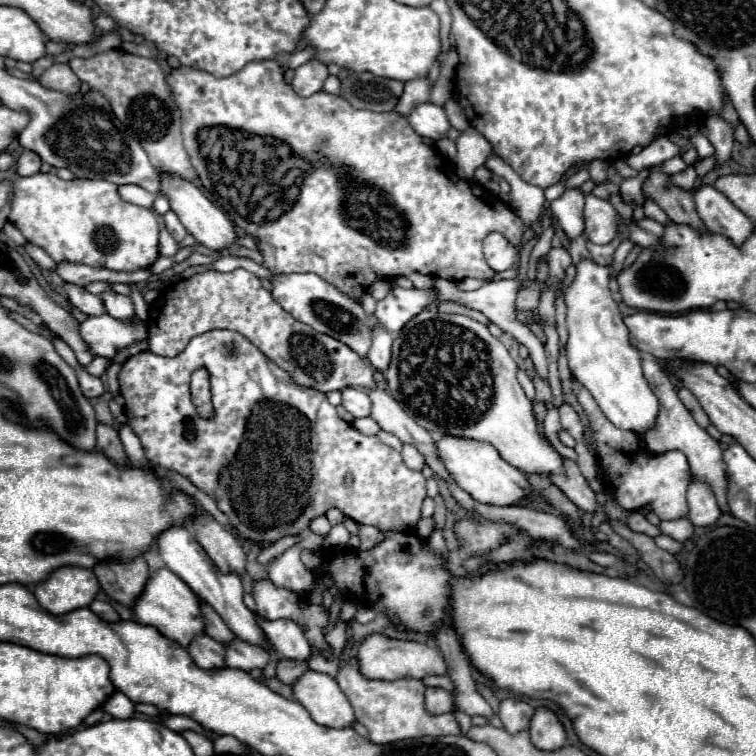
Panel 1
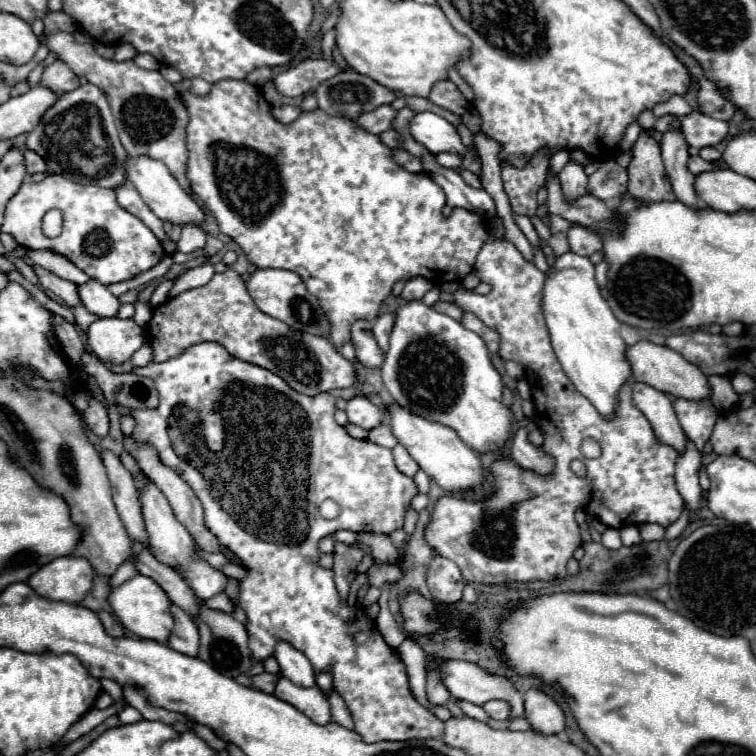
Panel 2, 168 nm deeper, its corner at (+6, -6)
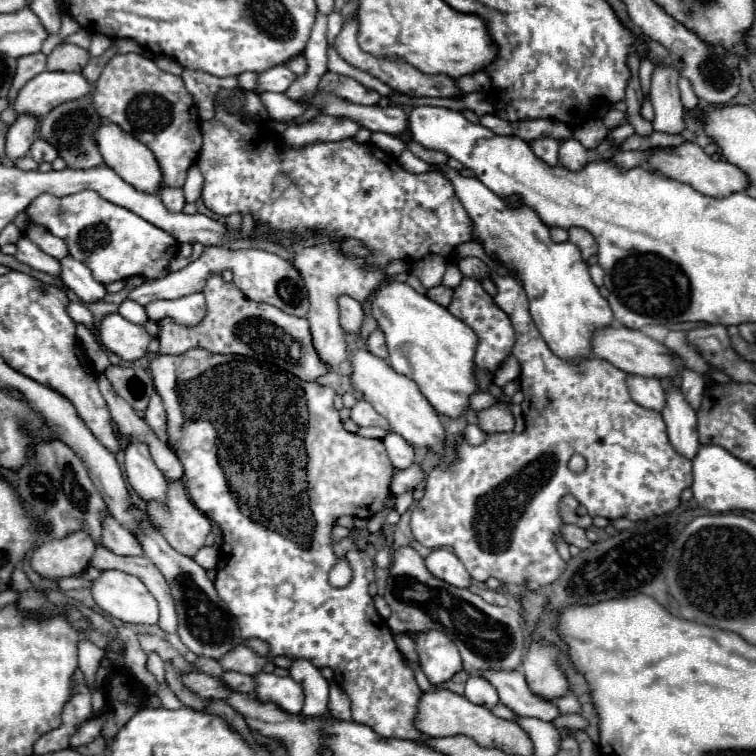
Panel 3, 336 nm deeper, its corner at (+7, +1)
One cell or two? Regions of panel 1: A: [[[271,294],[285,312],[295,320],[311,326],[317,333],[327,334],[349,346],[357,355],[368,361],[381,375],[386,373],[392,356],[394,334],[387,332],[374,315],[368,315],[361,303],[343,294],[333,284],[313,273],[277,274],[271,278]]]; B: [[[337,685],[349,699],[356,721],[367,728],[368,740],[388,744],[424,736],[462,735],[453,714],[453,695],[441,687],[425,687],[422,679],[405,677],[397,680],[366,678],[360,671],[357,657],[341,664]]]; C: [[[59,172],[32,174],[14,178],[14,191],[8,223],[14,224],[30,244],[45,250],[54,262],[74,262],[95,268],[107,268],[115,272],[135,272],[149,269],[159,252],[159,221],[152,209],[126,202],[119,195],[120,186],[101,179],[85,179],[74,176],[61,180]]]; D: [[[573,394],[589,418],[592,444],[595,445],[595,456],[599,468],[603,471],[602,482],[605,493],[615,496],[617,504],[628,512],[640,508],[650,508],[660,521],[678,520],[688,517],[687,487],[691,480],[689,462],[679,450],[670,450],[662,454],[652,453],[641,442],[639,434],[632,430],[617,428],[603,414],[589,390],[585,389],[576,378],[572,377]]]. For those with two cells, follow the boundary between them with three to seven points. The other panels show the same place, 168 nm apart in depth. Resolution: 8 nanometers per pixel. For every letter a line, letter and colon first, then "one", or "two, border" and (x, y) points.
A: two, border (377, 325), (371, 329), (371, 344), (367, 350), (366, 358)
B: two, border (426, 687), (423, 694), (424, 706), (434, 714), (448, 711), (452, 713)
C: one
D: one

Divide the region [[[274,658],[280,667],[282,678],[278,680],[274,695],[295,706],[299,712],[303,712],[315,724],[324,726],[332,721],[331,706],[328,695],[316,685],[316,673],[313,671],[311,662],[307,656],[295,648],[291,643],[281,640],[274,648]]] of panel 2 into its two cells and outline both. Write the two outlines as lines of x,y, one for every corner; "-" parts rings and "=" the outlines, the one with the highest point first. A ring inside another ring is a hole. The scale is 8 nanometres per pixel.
285,640
277,642
274,648
274,658
277,659
282,677
303,687
316,685
316,673
313,671
311,662
291,643
=
282,677
278,680
274,695
279,700
295,706
299,712
303,712
315,724
324,726
332,721
328,695
325,695
325,692
317,685
303,687

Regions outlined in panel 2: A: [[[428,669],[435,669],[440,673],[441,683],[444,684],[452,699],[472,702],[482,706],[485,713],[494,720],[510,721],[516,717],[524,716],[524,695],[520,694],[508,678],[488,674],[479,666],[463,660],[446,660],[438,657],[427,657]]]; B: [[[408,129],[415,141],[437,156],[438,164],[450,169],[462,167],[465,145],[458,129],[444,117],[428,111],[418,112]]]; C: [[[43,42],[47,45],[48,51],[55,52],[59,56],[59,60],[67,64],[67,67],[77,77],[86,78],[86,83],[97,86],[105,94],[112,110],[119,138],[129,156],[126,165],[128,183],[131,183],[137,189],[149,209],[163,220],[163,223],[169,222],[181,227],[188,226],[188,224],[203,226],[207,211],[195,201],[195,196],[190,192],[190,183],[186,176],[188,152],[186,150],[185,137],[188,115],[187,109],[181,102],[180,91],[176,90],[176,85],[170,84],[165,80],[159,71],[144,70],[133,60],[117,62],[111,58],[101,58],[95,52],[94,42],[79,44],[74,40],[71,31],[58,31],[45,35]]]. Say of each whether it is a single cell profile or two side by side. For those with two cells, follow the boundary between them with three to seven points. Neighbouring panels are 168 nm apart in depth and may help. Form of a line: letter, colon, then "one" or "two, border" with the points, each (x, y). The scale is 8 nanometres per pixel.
A: two, border (483, 706), (491, 699), (504, 699), (510, 705), (510, 715), (512, 717)
B: two, border (437, 156), (442, 151), (452, 151), (462, 156)
C: two, border (129, 157), (146, 155), (153, 159), (158, 159), (176, 181), (189, 191)

